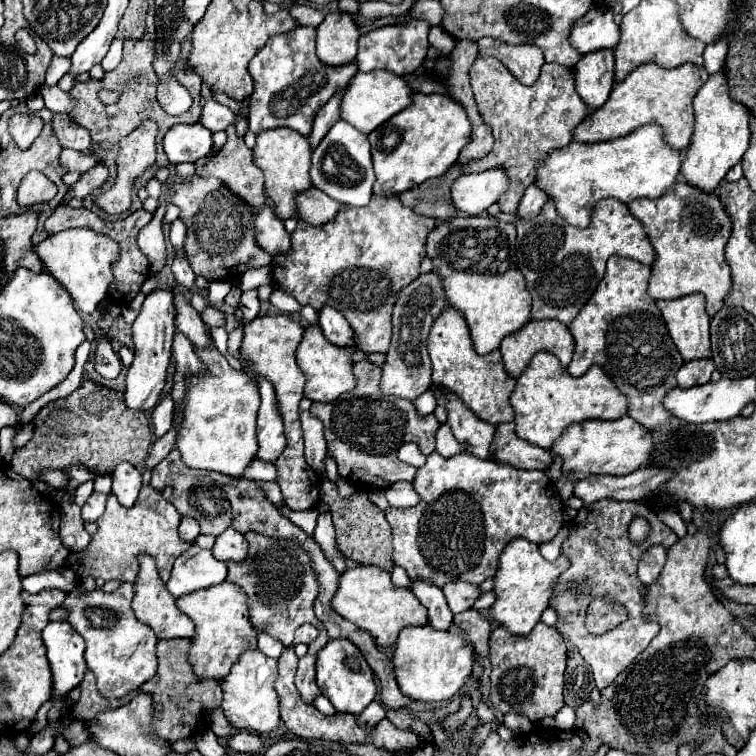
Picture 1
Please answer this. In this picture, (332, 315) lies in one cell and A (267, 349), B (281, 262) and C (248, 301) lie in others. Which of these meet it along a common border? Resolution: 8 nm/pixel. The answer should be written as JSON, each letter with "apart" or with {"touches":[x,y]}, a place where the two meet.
{"A":"apart","B":{"touches":[344,317]},"C":"apart"}

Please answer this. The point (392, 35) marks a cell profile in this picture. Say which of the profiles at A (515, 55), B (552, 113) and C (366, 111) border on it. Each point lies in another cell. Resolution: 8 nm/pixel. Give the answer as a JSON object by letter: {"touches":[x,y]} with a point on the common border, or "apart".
{"A":"apart","B":"apart","C":{"touches":[384,69]}}

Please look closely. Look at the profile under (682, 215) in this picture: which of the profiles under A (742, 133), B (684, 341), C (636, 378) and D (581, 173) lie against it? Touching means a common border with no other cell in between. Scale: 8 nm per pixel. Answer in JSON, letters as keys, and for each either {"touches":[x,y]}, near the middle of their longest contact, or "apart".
{"A":{"touches":[698,187]},"B":{"touches":[687,295]},"C":{"touches":[648,284]},"D":{"touches":[655,197]}}

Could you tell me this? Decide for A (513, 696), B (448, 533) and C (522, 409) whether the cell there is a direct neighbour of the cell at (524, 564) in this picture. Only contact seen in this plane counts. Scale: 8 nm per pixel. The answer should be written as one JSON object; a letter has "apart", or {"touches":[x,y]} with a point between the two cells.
{"A":{"touches":[517,633]},"B":{"touches":[506,545]},"C":"apart"}

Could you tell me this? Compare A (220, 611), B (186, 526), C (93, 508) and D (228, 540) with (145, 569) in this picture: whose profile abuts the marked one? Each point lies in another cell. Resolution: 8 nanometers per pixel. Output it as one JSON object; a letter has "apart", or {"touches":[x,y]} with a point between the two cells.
{"A":{"touches":[187,616]},"B":"apart","C":"apart","D":"apart"}

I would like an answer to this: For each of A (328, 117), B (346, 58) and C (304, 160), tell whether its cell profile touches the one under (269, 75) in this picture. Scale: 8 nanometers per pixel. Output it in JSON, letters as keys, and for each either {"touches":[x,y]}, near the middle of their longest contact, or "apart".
{"A":{"touches":[320,108]},"B":{"touches":[321,61]},"C":{"touches":[285,127]}}

